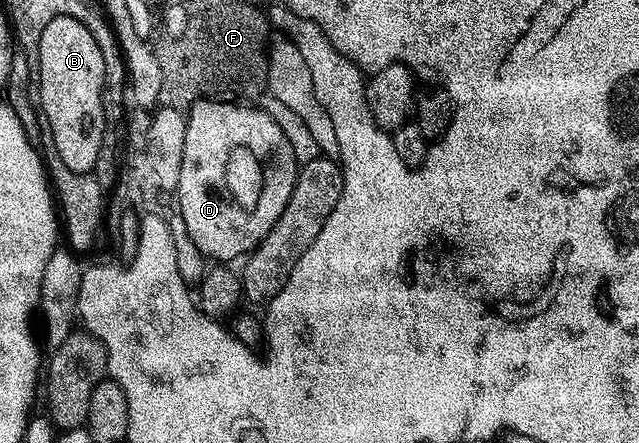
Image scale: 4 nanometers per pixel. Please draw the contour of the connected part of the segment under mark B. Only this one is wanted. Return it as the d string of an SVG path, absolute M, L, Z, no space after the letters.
M58 18L58 22L50 23L46 34L42 34L42 99L46 102L44 118L49 120L53 136L58 140L58 147L67 166L74 170L84 170L94 162L98 151L99 139L108 136L108 123L102 118L102 106L96 106L98 99L98 82L102 82L102 58L98 58L98 46L94 46L94 38L78 26L78 22L70 22L70 18Z

